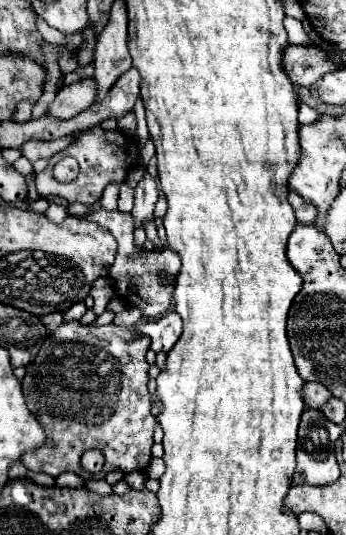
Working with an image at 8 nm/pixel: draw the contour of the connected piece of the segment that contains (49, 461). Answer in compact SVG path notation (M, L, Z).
M79 321L63 323L55 333L51 333L45 343L41 345L39 353L35 355L31 367L27 367L27 375L23 379L23 393L27 407L33 415L37 415L39 423L47 431L47 443L39 447L39 451L27 453L21 461L29 471L49 473L59 477L65 471L73 471L81 477L89 477L83 473L79 459L87 449L101 449L105 455L105 467L95 477L105 477L109 471L119 469L121 473L131 471L145 471L151 461L151 447L153 447L153 429L157 425L155 417L151 415L151 399L147 391L147 369L149 363L145 361L145 353L149 349L149 339L139 337L133 341L125 341L119 337L119 327L105 325L105 327L83 327Z

